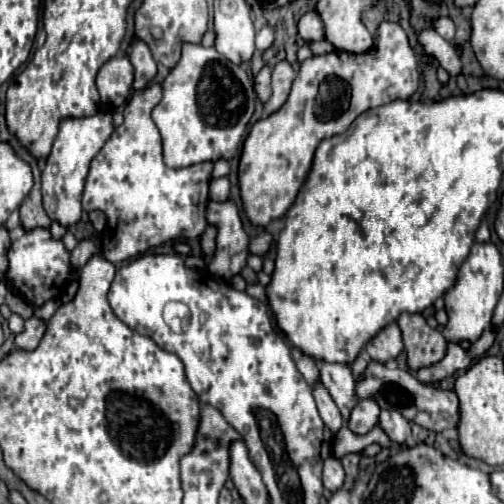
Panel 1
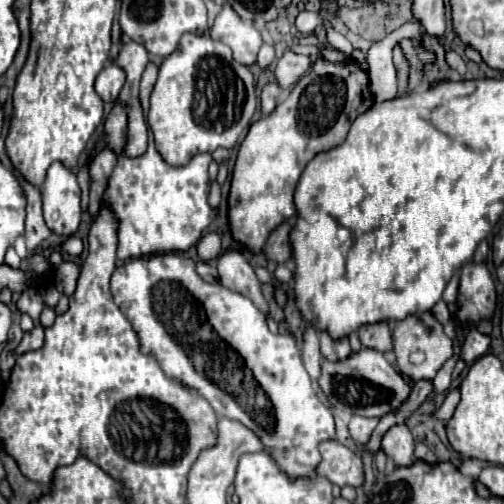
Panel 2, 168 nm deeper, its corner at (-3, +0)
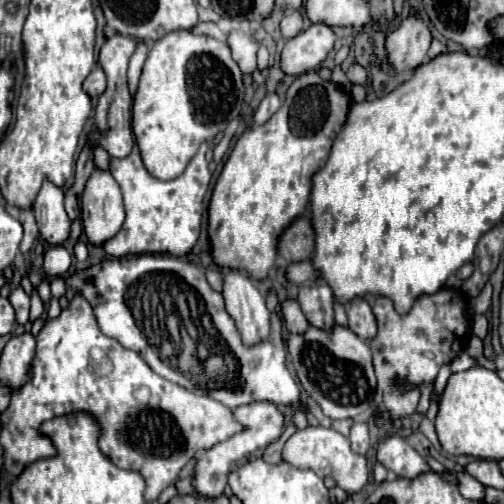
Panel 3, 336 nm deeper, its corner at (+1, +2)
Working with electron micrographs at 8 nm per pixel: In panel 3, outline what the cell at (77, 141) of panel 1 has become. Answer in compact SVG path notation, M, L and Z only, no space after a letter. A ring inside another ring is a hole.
M46 181L32 205L40 235L50 245L62 245L70 235L70 219L64 211L64 189Z

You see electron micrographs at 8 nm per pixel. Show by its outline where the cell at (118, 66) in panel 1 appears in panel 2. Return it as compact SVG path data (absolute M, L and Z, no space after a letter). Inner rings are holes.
M108 63L100 75L96 77L96 93L106 103L114 103L124 85L124 69L116 67L116 63Z

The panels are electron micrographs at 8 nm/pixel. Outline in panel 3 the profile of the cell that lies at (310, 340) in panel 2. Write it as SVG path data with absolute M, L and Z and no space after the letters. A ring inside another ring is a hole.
M286 299L280 303L280 309L282 309L282 321L284 321L284 327L292 333L304 333L308 329L308 321L298 305L296 299Z

